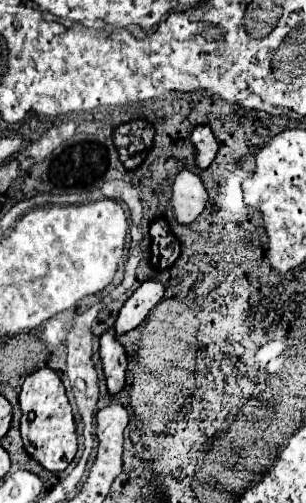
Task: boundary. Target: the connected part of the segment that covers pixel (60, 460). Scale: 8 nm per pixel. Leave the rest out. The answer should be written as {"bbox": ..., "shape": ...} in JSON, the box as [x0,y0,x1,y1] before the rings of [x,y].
{"bbox":[19,369,77,471],"shape":[[[39,369],[29,375],[19,393],[21,407],[21,437],[29,443],[27,453],[47,471],[63,471],[77,453],[77,433],[71,405],[65,395],[65,387],[55,371]]]}

